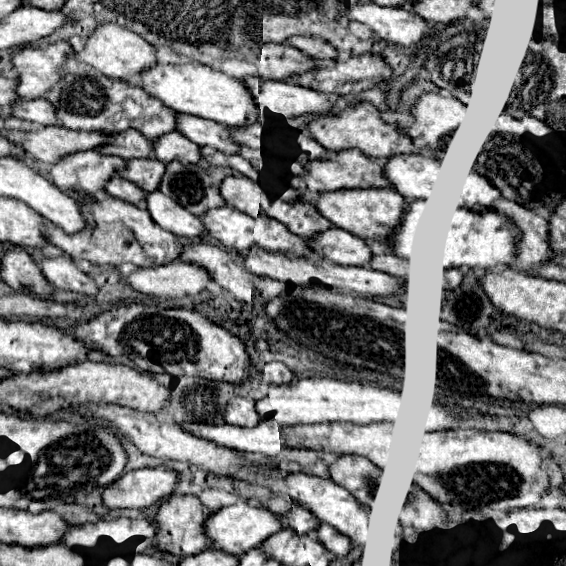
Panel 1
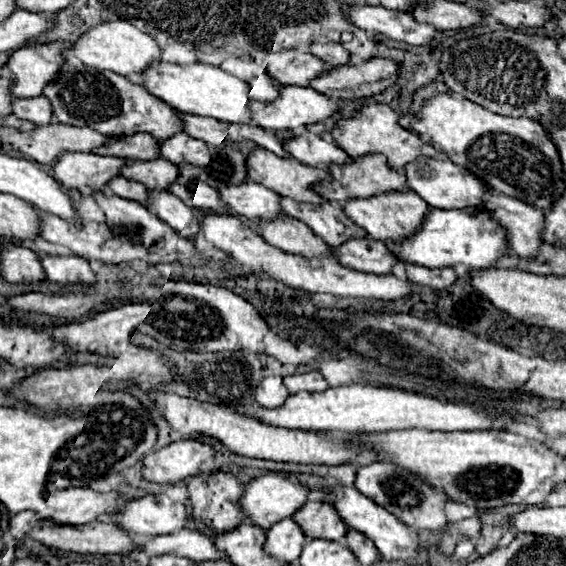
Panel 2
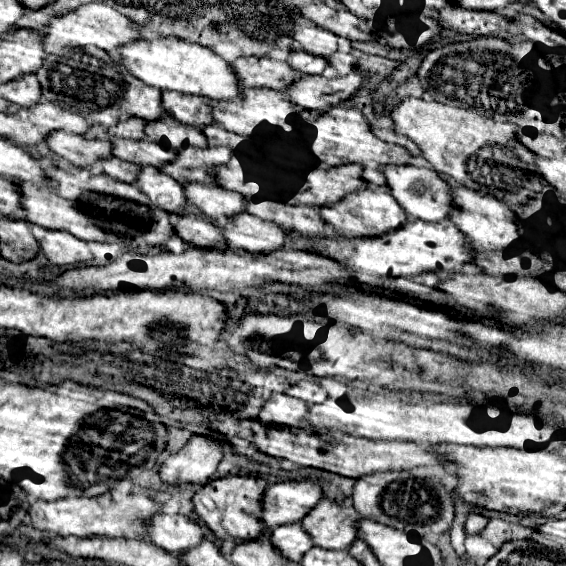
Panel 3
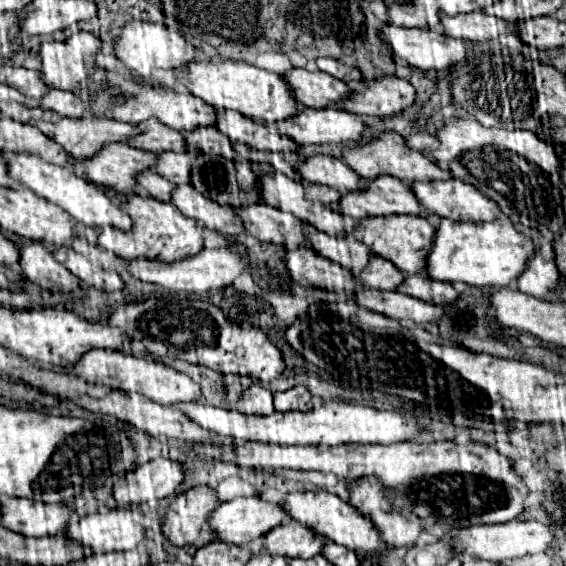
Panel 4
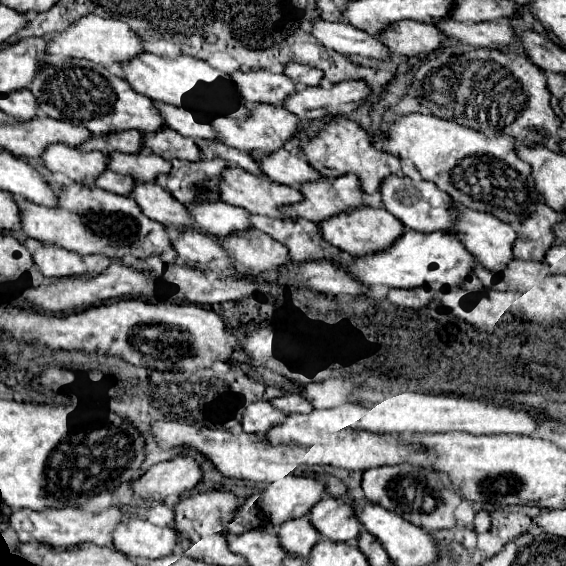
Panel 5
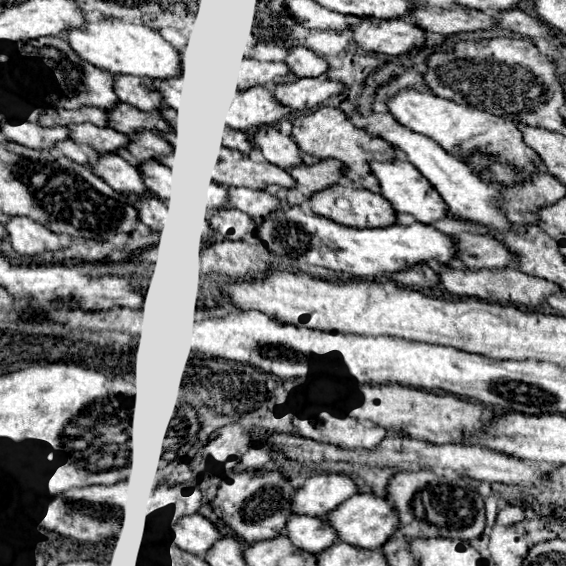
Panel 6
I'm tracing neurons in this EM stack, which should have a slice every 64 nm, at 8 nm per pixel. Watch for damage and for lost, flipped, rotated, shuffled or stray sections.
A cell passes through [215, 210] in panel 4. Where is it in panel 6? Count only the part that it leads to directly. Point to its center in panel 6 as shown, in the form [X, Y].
[114, 170]

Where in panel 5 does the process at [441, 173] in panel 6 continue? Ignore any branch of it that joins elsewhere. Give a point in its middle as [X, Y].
[489, 240]

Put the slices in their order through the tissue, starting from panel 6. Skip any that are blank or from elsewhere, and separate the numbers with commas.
6, 3, 5, 2, 1, 4

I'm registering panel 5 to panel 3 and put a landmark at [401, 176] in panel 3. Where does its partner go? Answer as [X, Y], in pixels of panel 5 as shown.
[389, 186]

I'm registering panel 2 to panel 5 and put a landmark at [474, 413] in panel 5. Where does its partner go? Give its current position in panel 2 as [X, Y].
[469, 410]

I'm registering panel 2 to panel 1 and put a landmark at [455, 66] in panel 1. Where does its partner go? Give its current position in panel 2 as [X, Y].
[480, 73]

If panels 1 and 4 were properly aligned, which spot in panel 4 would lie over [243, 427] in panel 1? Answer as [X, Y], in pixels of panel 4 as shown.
[262, 417]

